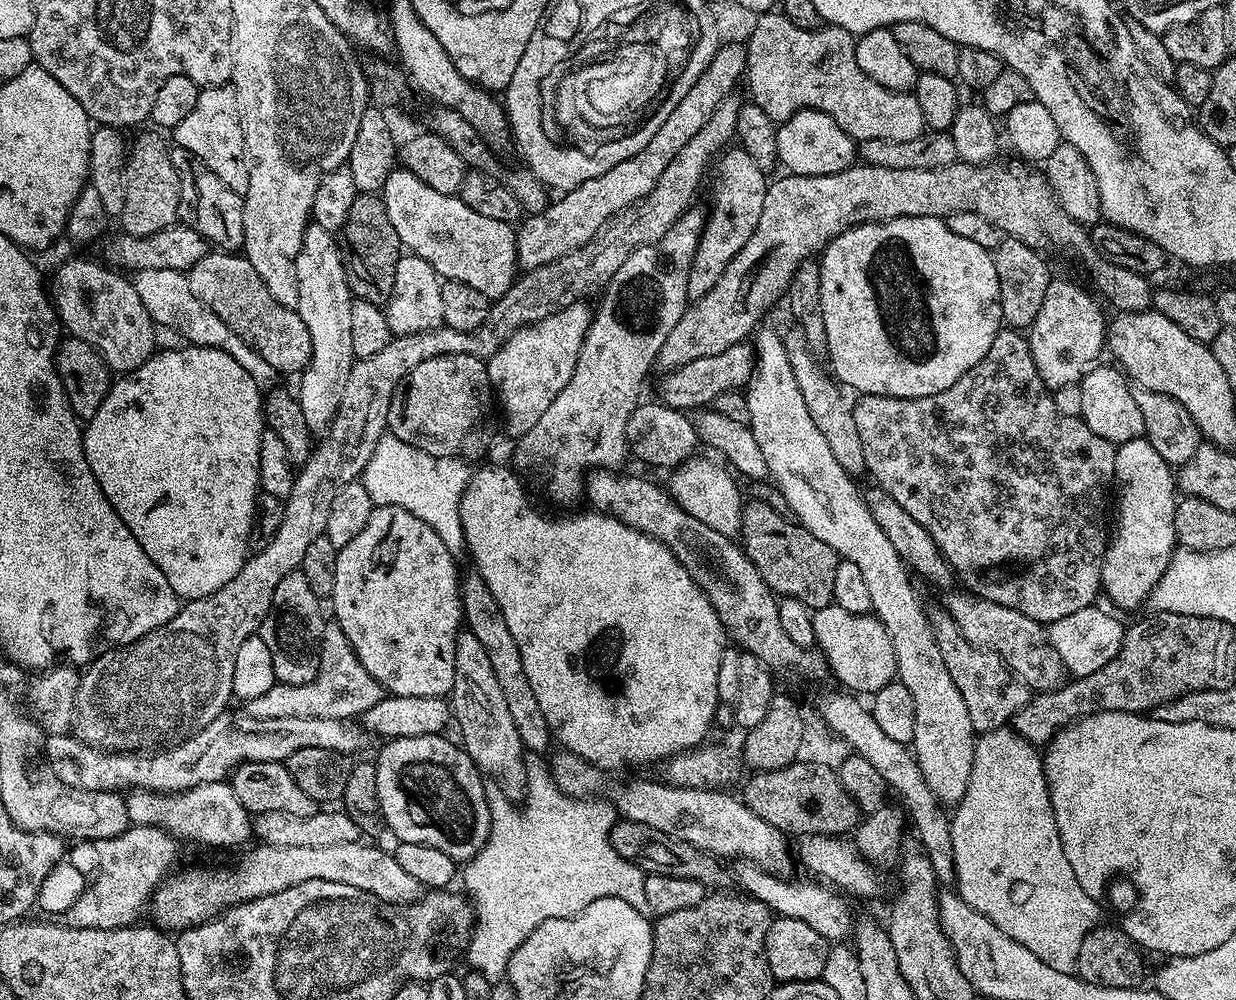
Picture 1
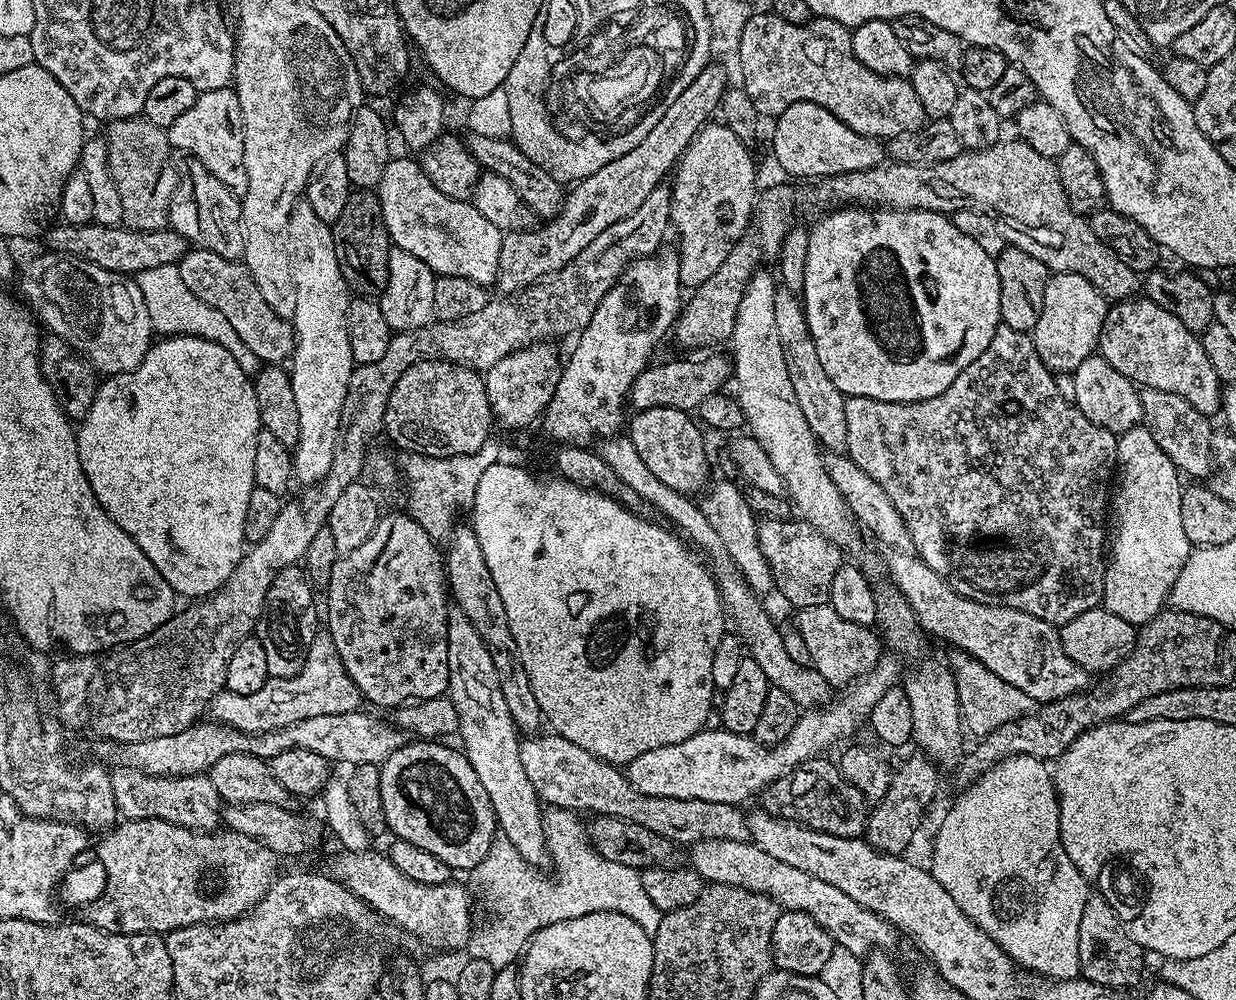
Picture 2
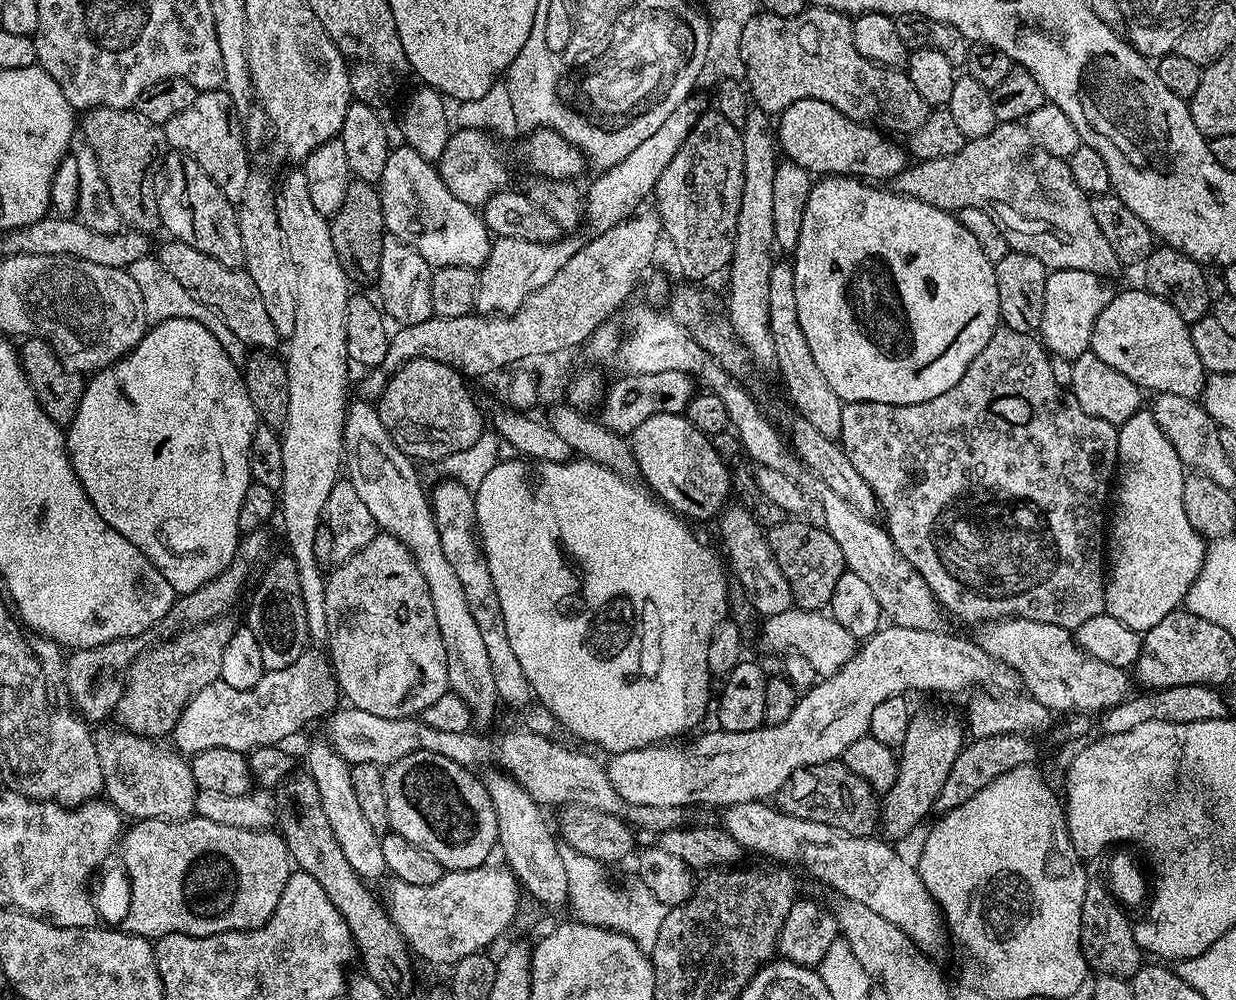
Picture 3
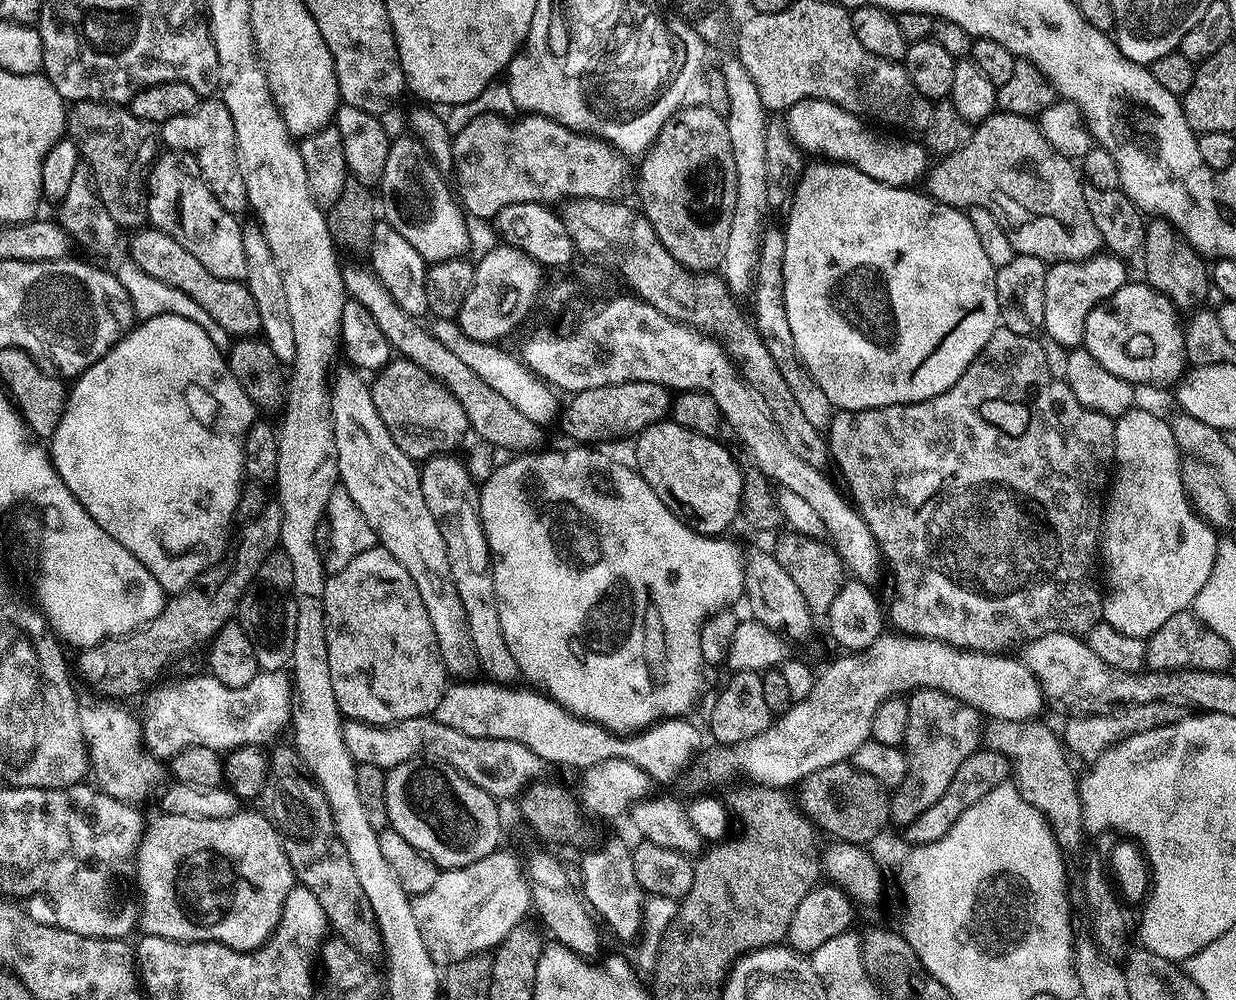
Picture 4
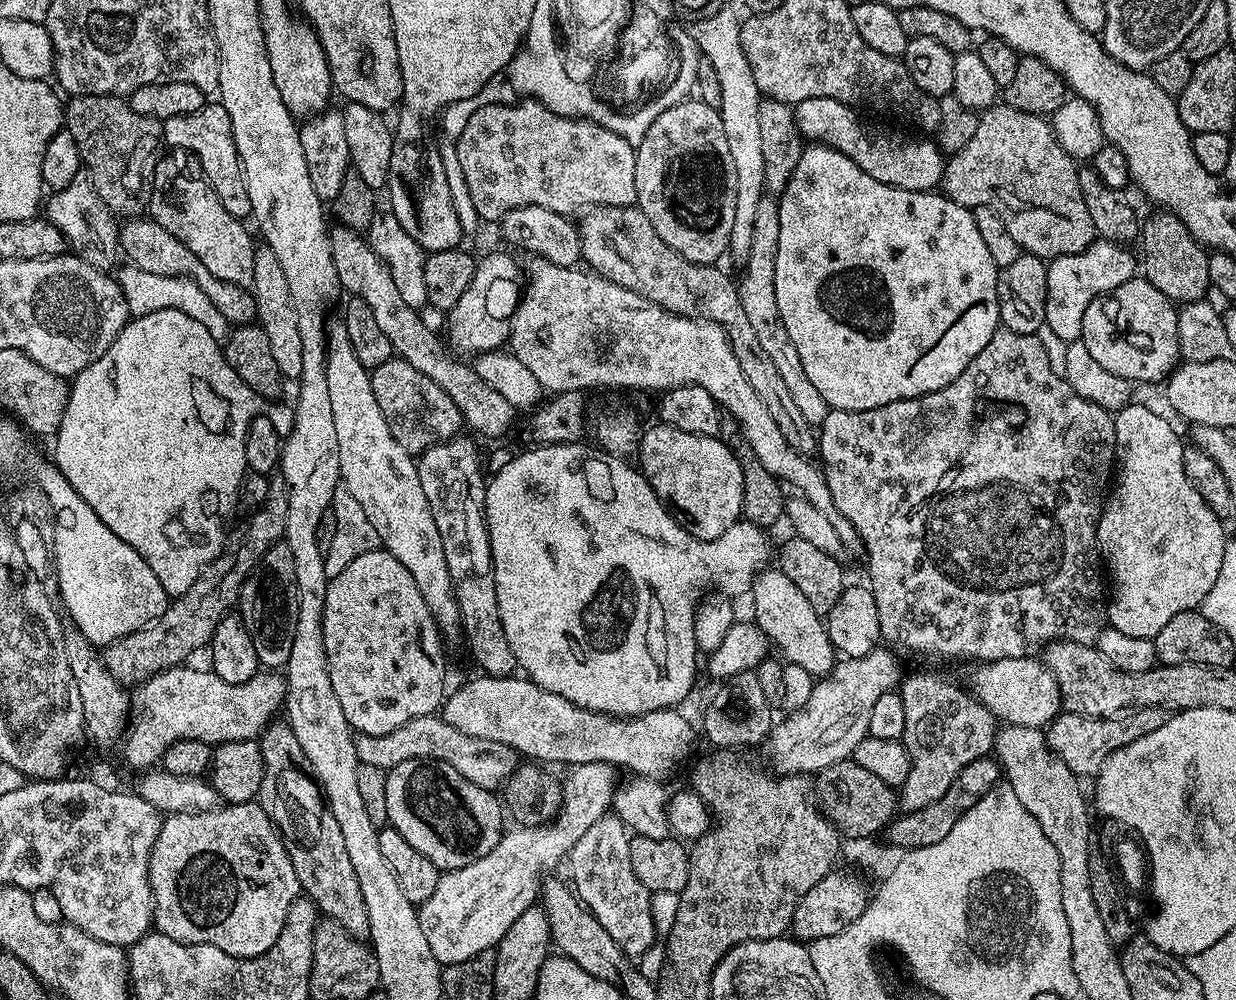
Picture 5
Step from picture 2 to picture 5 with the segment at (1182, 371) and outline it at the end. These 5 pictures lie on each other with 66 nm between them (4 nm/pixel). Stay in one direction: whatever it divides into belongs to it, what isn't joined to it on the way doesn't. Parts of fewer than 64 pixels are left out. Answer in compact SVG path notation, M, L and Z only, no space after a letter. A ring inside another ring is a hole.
M1143 278L1127 280L1105 296L1094 298L1080 320L1080 339L1101 366L1129 382L1163 381L1181 359L1177 305Z

